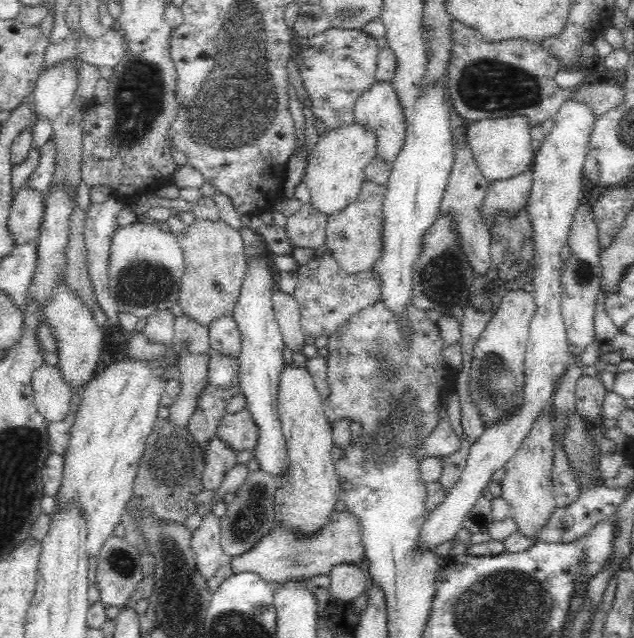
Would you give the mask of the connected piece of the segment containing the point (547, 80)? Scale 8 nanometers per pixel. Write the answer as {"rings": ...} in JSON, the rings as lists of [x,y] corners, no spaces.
{"rings":[[[452,19],[449,22],[451,49],[449,59],[449,81],[447,94],[454,112],[465,119],[479,121],[487,118],[500,118],[510,115],[527,116],[531,127],[541,125],[547,119],[554,119],[558,109],[569,101],[586,82],[579,82],[576,86],[563,89],[554,82],[557,66],[548,61],[547,51],[538,42],[525,38],[507,38],[498,42],[488,42],[481,37],[479,30],[466,26],[464,23]]]}

